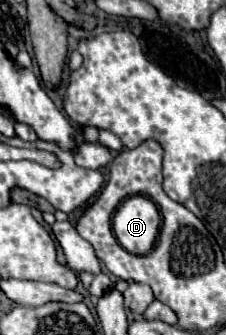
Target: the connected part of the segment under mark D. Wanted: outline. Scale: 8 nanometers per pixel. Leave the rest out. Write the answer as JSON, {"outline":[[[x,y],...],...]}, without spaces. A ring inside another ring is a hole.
{"outline":[[[130,195],[122,201],[122,209],[114,213],[112,229],[126,251],[134,255],[146,255],[154,249],[160,223],[160,211],[150,197]]]}

